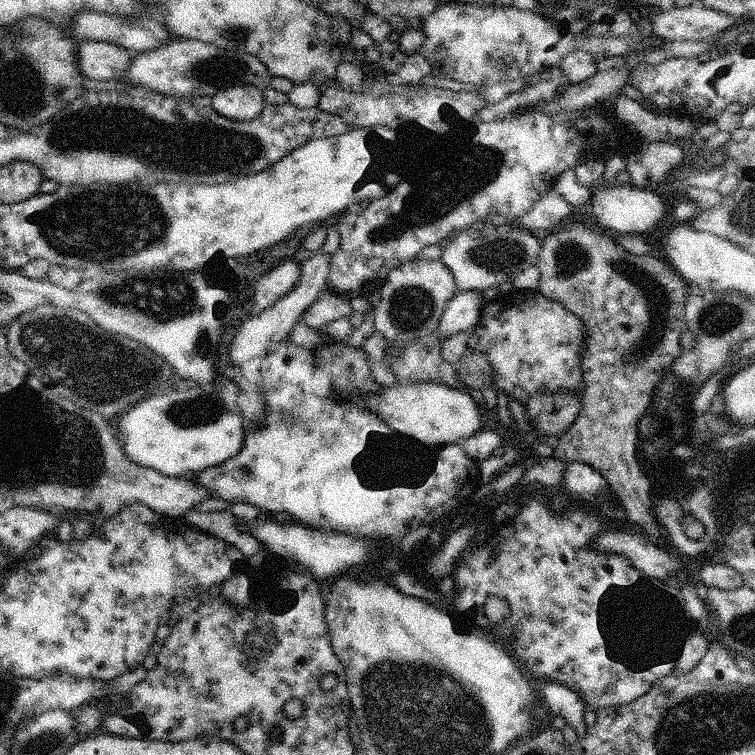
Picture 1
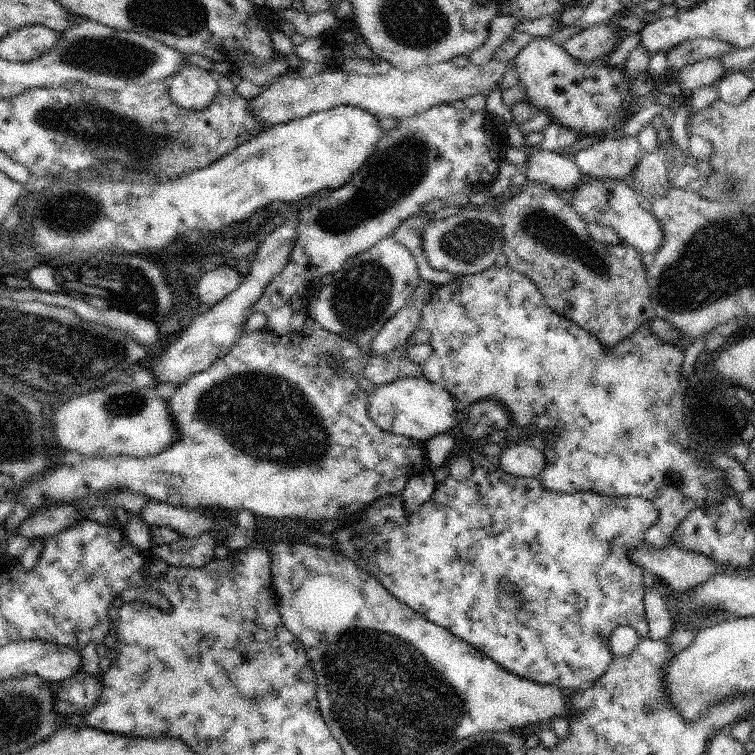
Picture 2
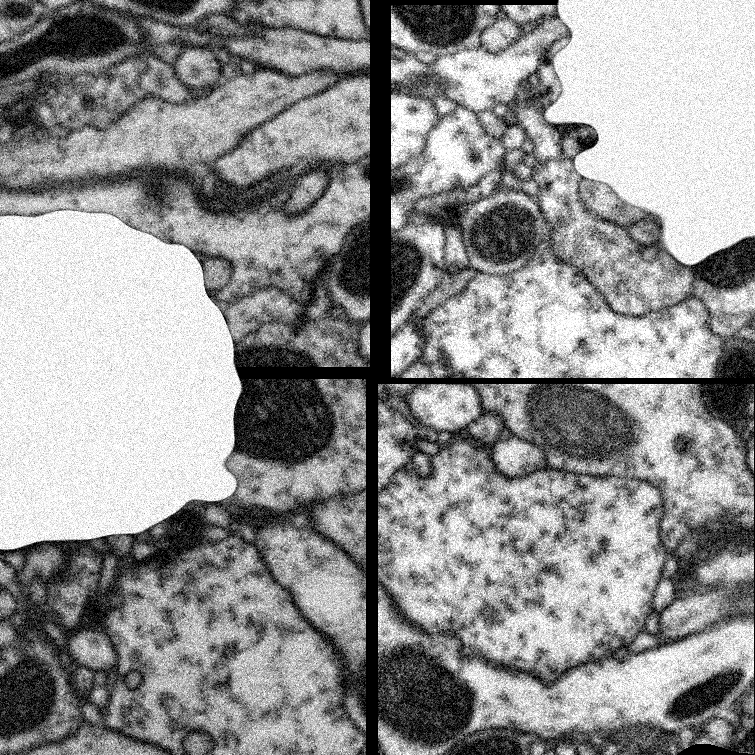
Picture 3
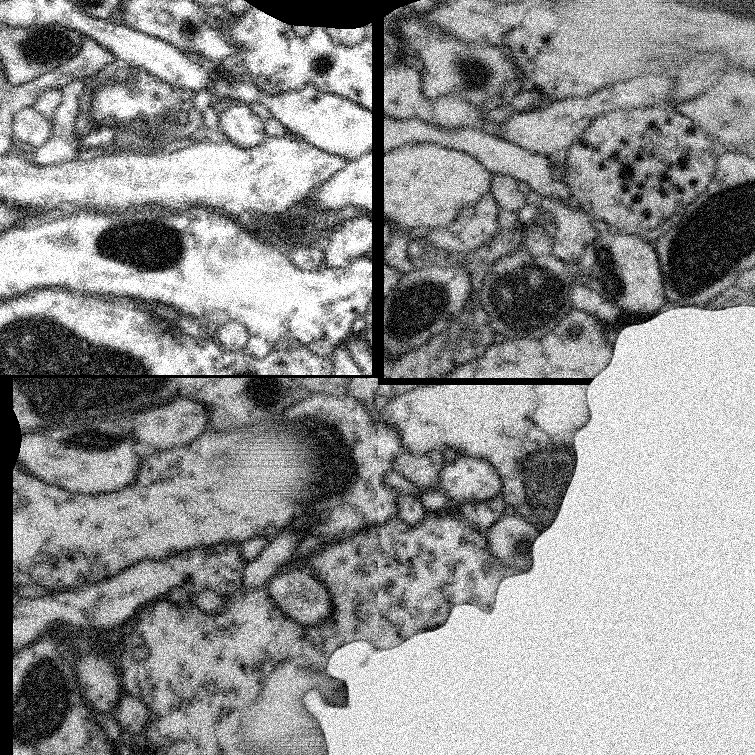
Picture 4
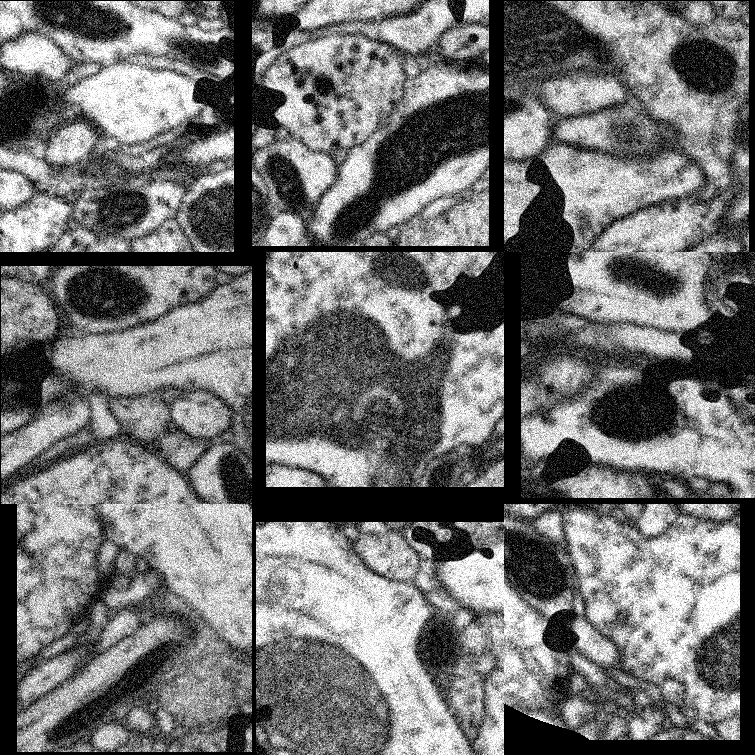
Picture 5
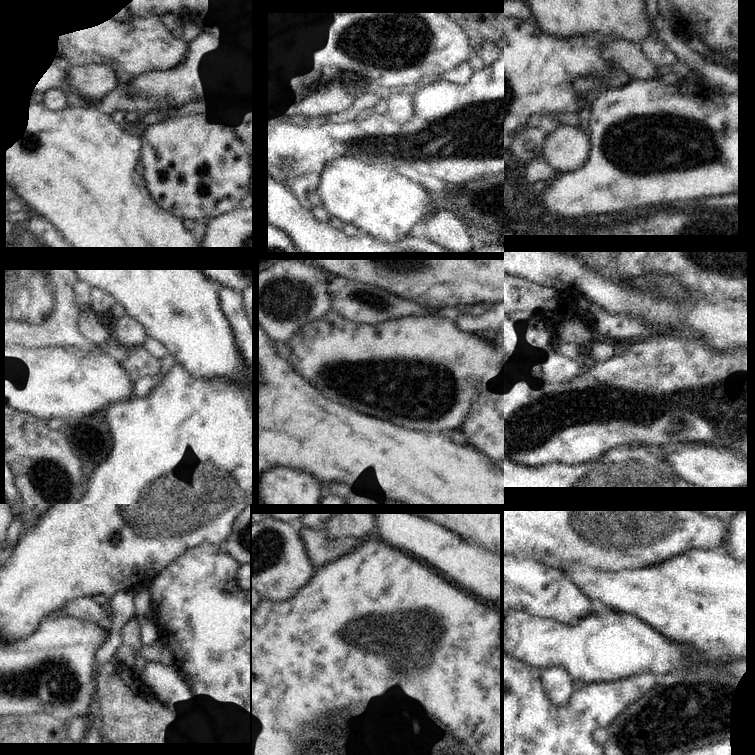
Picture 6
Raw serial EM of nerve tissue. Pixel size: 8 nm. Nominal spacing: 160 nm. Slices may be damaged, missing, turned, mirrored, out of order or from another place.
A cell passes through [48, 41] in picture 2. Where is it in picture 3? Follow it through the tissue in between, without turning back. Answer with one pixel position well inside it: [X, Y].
[2, 17]

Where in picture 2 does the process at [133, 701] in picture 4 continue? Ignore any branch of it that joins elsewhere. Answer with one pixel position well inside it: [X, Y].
[56, 663]

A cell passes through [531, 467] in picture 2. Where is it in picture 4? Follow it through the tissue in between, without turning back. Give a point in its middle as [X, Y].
[516, 543]

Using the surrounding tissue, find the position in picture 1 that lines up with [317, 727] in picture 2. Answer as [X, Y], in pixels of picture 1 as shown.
[359, 744]

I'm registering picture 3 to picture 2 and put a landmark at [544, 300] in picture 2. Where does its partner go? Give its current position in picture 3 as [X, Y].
[568, 288]

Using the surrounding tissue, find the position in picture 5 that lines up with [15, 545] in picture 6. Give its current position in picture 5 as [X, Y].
[237, 514]

